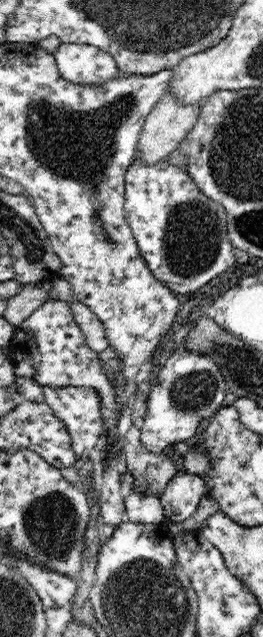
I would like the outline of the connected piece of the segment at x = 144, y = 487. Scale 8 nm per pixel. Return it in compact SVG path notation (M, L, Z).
M132 424L121 439L124 450L124 471L134 477L136 493L160 497L167 490L168 483L178 474L178 469L183 467L184 456L192 446L191 442L177 443L173 453L176 460L170 460L168 454L163 454L160 459L149 452L141 442L141 430Z

